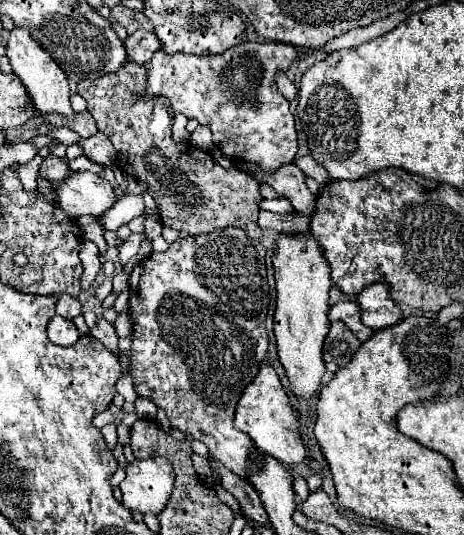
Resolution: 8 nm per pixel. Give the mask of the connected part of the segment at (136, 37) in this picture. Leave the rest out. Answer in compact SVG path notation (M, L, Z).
M137 29L125 39L127 59L139 65L145 65L147 61L151 61L153 53L159 49L161 49L159 39L155 37L155 33L149 33L147 29Z

